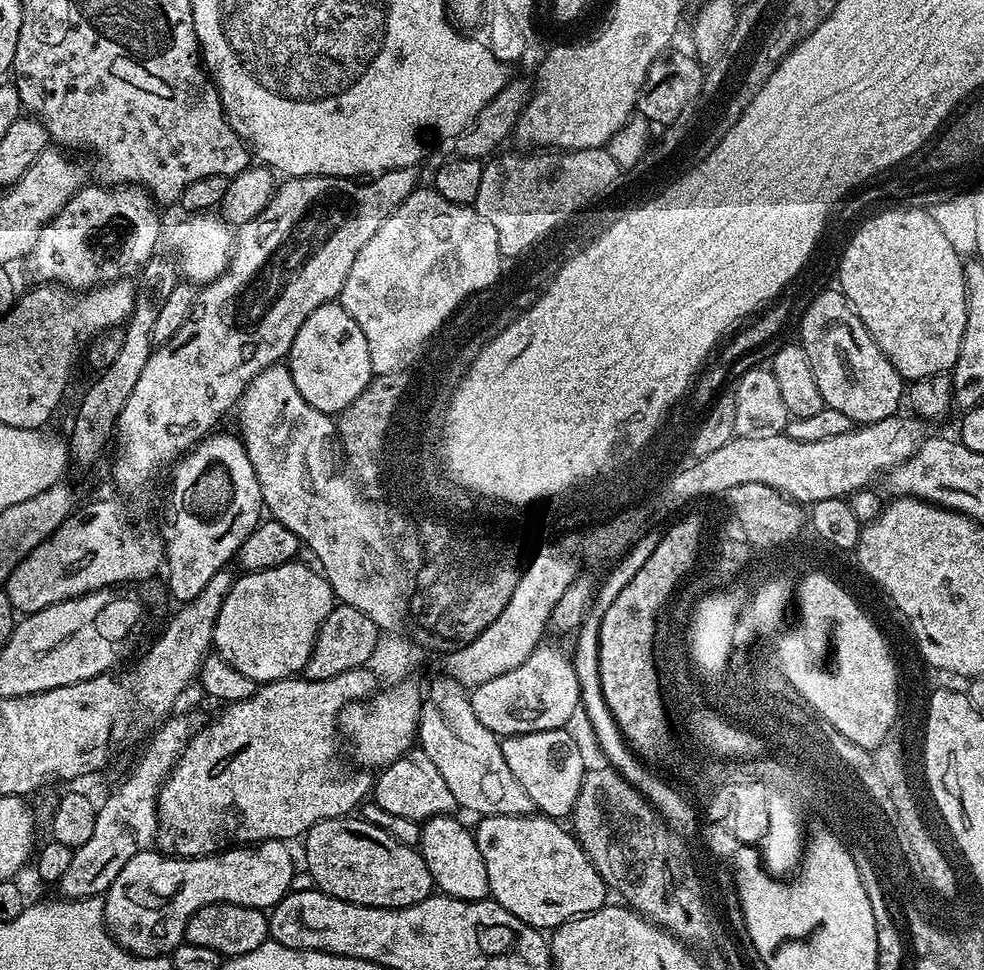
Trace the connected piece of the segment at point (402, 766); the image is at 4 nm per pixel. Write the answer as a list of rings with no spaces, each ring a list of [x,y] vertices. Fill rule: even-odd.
[[[419,746],[404,753],[392,764],[379,769],[374,780],[374,802],[390,814],[399,814],[401,818],[410,818],[421,822],[431,816],[447,816],[457,811],[458,805],[454,794],[450,794],[438,766],[426,758]]]

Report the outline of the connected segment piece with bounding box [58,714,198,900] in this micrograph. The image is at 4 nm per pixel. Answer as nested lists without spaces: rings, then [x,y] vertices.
[[[169,715],[151,733],[152,741],[145,746],[144,753],[137,758],[136,765],[129,770],[128,777],[105,798],[104,805],[102,803],[99,805],[94,822],[94,834],[87,839],[85,845],[73,851],[70,866],[58,882],[59,895],[63,899],[81,900],[91,896],[103,897],[104,893],[108,891],[108,887],[114,882],[114,878],[118,878],[118,874],[122,874],[122,866],[126,866],[126,862],[130,862],[130,858],[134,858],[134,854],[149,851],[153,847],[156,839],[156,799],[160,793],[160,787],[164,785],[166,777],[171,774],[172,768],[178,762],[178,758],[184,752],[185,746],[190,742],[190,738],[196,733],[198,727],[198,721],[194,717],[176,715]]]

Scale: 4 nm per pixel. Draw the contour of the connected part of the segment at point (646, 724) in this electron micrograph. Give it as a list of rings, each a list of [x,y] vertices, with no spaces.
[[[637,567],[634,578],[618,594],[616,605],[610,605],[600,616],[599,650],[601,651],[601,665],[598,674],[604,678],[602,685],[602,698],[607,697],[610,711],[616,713],[614,722],[618,722],[619,729],[631,746],[632,751],[645,761],[652,762],[660,756],[660,752],[671,751],[672,728],[664,721],[663,713],[660,712],[660,700],[656,700],[656,676],[652,676],[652,664],[648,664],[648,640],[652,640],[652,616],[655,615],[658,602],[666,606],[670,602],[665,599],[666,595],[673,593],[677,588],[662,574],[642,574]]]

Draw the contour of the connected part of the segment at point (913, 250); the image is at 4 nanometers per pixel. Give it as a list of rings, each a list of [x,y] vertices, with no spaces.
[[[892,208],[889,212],[880,212],[877,216],[869,215],[851,233],[851,239],[842,249],[838,257],[838,265],[840,264],[840,284],[839,291],[844,293],[847,300],[852,303],[852,309],[858,314],[858,318],[862,318],[862,322],[866,326],[866,330],[870,334],[870,338],[874,338],[874,342],[882,350],[882,354],[886,354],[886,358],[894,366],[894,370],[898,370],[898,374],[903,376],[905,381],[911,382],[921,380],[927,376],[942,376],[951,373],[956,367],[956,359],[960,353],[962,346],[962,334],[966,330],[966,310],[968,309],[968,285],[964,282],[964,266],[965,261],[950,246],[949,239],[942,234],[941,229],[936,225],[934,219],[928,210],[923,208]]]

